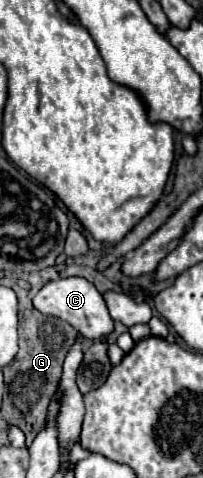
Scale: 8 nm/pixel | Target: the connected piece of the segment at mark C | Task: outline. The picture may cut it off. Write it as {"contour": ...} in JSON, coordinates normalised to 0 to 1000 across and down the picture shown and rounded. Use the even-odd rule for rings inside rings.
{"contour":[[[305,579],[305,584],[227,592],[167,617],[158,638],[197,655],[296,663],[296,667],[335,672],[374,692],[394,692],[424,709],[453,709],[453,713],[502,713],[502,709],[542,705],[552,692],[562,692],[562,667],[532,655],[512,621],[493,621],[473,600],[453,592],[433,592],[424,584],[404,584],[404,579],[335,579],[335,584]]]}

